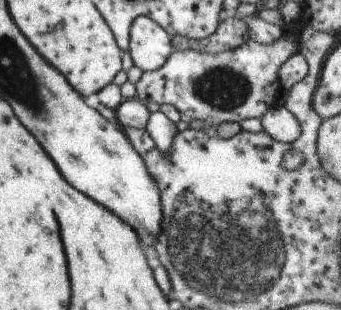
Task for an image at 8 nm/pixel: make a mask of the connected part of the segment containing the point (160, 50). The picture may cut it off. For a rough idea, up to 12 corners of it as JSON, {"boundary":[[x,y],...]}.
{"boundary":[[133,19],[127,52],[142,73],[159,69],[174,50],[167,33]]}

